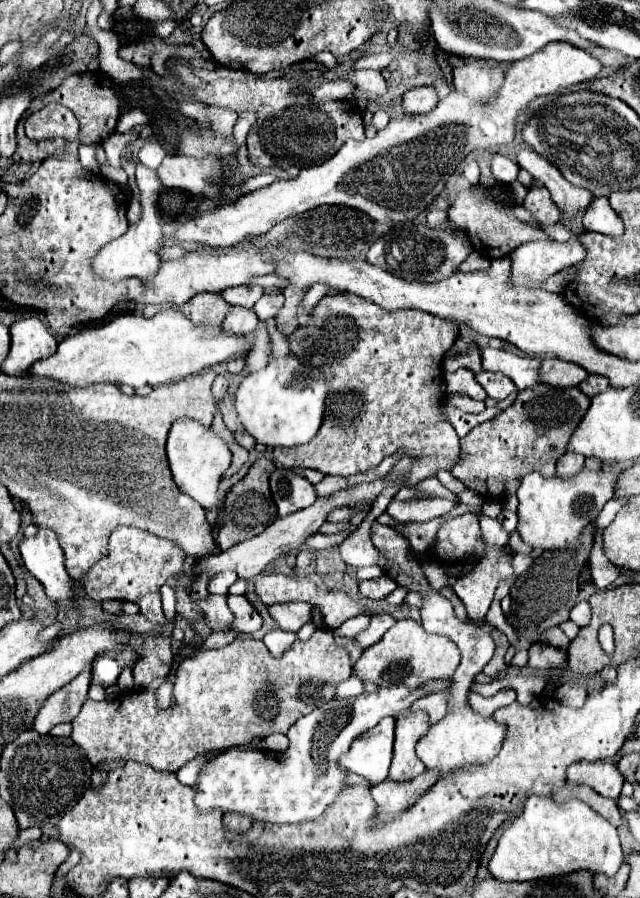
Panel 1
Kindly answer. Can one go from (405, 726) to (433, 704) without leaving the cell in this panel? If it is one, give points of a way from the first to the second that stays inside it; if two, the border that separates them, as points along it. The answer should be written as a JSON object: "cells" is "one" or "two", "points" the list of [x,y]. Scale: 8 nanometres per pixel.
{"cells":"two","points":[[400,715],[406,716],[407,714],[414,712],[415,710],[424,710],[426,713],[428,713],[429,722],[431,724]]}

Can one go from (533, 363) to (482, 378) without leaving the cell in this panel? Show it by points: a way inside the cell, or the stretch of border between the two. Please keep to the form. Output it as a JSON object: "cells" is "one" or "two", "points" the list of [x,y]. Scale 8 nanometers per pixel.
{"cells":"two","points":[[483,370],[487,372],[500,372],[504,375],[507,375],[516,384],[517,390]]}

